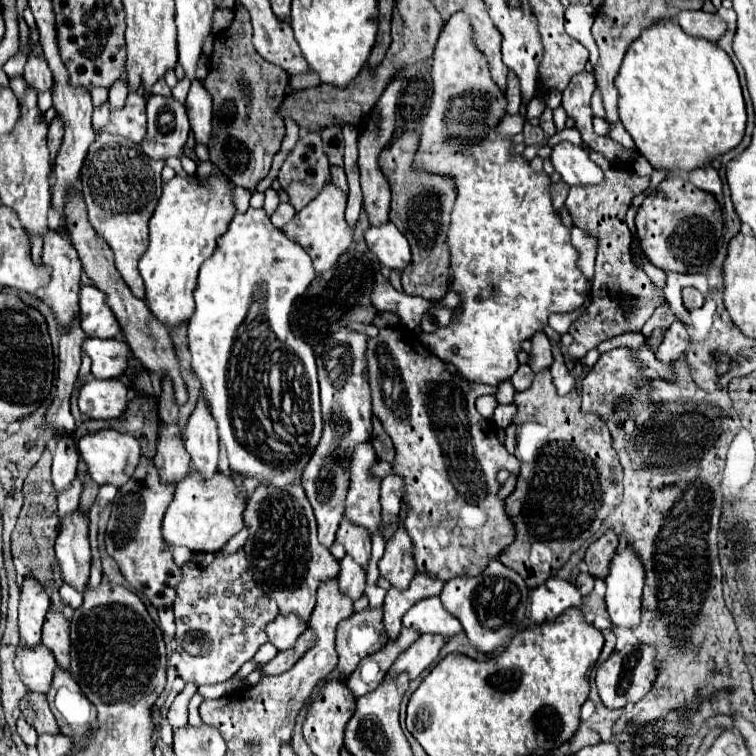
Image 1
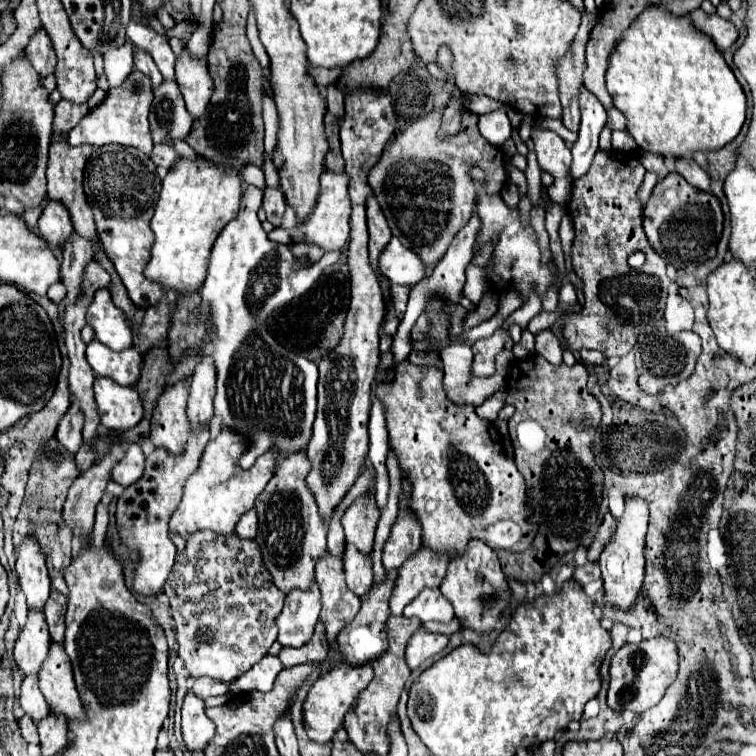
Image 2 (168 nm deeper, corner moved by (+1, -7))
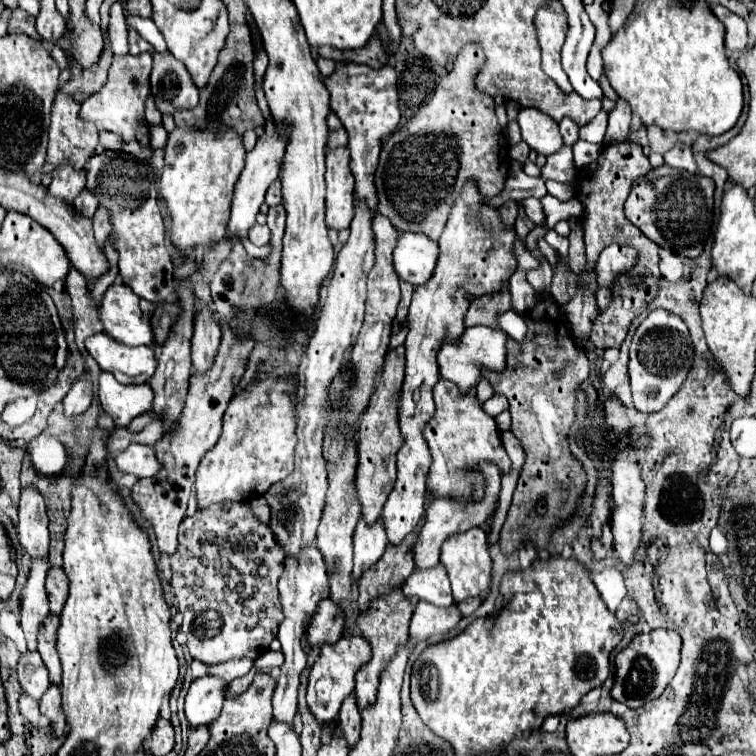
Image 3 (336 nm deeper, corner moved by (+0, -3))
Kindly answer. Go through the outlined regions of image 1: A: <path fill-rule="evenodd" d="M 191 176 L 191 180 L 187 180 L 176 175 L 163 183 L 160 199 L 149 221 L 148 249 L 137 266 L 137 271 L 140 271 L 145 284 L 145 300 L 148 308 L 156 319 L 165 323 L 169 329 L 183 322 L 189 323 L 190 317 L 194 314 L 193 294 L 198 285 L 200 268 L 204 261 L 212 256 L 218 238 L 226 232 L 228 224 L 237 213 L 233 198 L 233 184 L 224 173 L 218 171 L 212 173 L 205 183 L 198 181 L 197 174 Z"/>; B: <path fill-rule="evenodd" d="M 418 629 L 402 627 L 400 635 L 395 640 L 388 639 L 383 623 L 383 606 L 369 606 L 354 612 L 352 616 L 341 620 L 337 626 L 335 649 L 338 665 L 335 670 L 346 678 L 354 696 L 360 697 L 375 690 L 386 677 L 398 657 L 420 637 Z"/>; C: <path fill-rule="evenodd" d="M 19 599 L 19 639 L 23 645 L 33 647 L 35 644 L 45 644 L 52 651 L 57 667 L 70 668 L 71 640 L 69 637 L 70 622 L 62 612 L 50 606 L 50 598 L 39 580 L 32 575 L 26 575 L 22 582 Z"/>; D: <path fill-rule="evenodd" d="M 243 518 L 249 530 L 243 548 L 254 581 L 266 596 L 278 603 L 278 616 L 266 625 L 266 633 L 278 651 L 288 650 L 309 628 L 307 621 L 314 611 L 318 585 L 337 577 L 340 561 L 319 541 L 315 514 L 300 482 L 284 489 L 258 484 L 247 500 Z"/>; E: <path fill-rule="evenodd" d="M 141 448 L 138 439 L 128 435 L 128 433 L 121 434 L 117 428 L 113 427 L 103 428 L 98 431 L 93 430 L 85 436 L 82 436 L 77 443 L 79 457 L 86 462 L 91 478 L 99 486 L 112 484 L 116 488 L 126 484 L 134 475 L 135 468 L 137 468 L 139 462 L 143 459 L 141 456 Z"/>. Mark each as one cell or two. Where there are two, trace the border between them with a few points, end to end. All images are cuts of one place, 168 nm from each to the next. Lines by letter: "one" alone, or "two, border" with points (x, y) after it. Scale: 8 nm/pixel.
A: one
B: two, border (389, 639), (376, 652), (364, 657), (346, 678)
C: two, border (51, 607), (45, 613), (40, 634), (41, 642)
D: two, border (279, 613), (287, 614), (294, 612), (306, 621)
E: one

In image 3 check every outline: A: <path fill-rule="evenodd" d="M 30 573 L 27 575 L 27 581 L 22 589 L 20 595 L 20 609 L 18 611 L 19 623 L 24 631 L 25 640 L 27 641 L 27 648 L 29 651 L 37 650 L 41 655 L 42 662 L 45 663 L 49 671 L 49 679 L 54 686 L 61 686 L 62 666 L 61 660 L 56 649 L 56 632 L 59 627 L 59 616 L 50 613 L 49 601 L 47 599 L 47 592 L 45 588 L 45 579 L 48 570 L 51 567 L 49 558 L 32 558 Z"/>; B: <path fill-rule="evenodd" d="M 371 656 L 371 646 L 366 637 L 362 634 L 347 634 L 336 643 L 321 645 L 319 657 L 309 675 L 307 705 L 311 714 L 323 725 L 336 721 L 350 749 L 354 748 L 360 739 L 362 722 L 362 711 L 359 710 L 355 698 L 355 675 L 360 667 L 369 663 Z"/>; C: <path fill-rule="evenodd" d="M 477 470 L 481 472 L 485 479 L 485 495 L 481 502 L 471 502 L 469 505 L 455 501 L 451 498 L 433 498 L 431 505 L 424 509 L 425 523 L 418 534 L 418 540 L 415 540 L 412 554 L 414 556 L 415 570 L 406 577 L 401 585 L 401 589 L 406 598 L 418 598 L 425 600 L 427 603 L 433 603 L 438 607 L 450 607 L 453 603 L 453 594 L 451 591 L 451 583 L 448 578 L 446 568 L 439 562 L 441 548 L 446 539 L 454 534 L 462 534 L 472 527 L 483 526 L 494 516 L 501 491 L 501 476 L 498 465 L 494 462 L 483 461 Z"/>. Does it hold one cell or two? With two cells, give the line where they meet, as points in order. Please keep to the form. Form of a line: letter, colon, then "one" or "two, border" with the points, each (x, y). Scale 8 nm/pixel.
A: two, border (50, 613), (37, 630), (37, 649)
B: two, border (354, 692), (341, 703), (336, 720)
C: two, border (439, 564), (428, 569), (415, 568)

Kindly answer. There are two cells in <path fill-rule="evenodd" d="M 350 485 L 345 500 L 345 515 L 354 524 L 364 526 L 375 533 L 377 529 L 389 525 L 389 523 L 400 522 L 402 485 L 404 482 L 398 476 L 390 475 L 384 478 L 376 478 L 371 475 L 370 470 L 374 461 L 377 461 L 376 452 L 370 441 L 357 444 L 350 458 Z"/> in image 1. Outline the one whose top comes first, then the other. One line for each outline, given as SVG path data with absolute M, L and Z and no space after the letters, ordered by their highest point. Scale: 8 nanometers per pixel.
M370 441L357 444L350 458L350 485L345 500L345 515L354 524L375 533L381 528L380 482L370 470L377 461Z
M390 475L381 478L380 505L381 526L400 522L402 485L404 482L398 476Z

